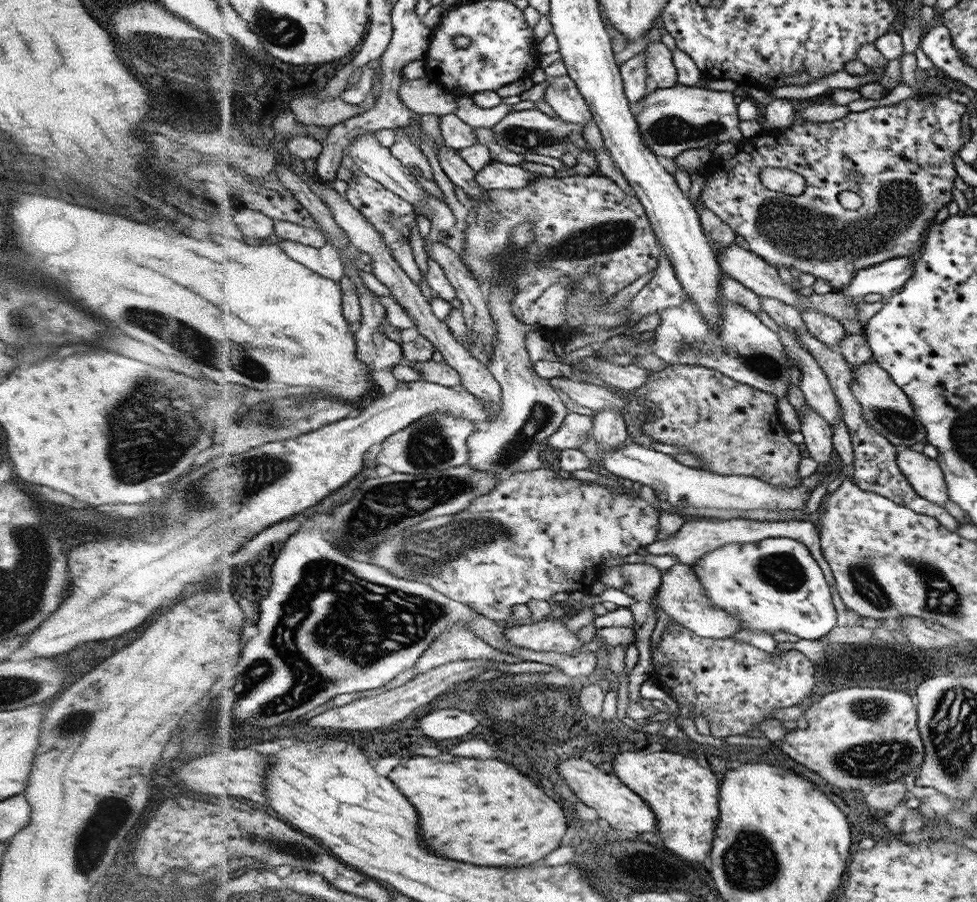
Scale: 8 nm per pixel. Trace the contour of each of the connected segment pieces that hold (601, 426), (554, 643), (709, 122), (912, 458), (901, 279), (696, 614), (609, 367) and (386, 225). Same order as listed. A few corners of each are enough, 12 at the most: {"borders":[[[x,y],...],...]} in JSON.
{"borders":[[[595,411],[591,435],[609,451],[629,436],[624,414]],[[565,620],[508,625],[520,648],[578,655],[585,645]],[[656,89],[636,116],[656,156],[746,139],[733,91]],[[910,447],[897,465],[922,498],[944,506],[949,498],[939,461]],[[911,257],[856,272],[840,290],[852,298],[890,296],[915,271]],[[693,567],[660,572],[650,605],[696,636],[723,639],[742,630],[712,605]],[[594,358],[589,370],[628,395],[650,374],[634,363],[621,367]],[[344,152],[354,178],[347,197],[384,235],[402,268],[424,280],[411,240],[393,224],[415,204],[366,175]]]}

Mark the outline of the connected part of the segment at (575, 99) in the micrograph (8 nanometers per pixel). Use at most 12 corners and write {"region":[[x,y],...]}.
{"region":[[569,75],[546,79],[543,100],[584,127],[592,114]]}

